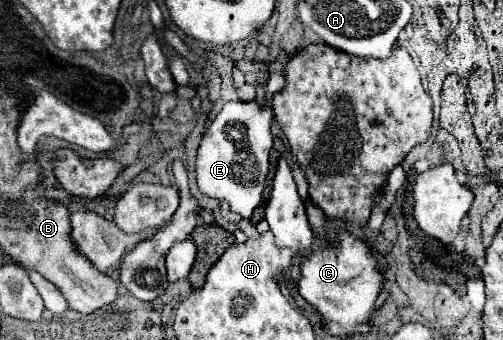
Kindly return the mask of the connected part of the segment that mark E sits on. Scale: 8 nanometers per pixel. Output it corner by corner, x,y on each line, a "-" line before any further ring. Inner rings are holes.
255,99
229,101
223,105
221,113
211,121
207,131
201,135
195,161
197,185
203,195
227,201
229,209
239,213
241,217
251,217
253,209
261,201
263,191
257,191
257,187
265,187
265,177
269,171
269,151
273,147
271,121
273,111
269,103
259,105
-
265,121
269,121
269,133
263,131
263,137
253,137
261,133
257,129
267,129

